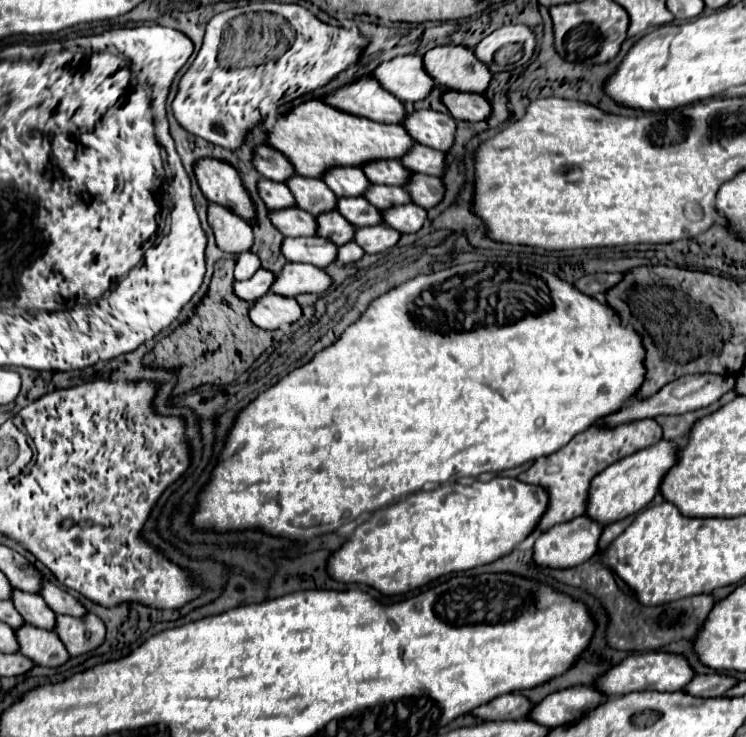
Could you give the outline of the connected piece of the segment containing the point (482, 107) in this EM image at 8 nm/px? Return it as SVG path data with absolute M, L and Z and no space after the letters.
M449 90L443 96L443 102L445 102L445 106L449 108L449 112L455 120L481 122L481 120L487 120L493 114L493 106L483 94Z

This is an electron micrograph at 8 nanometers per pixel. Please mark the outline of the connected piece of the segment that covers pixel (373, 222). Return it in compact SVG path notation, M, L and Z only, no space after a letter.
M339 198L337 212L341 212L353 226L377 226L383 224L383 212L363 198Z

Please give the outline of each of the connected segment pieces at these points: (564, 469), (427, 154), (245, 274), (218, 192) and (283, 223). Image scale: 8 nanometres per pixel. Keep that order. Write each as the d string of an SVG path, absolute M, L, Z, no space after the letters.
M653 418L631 420L625 424L613 426L613 428L595 424L595 426L587 428L587 432L581 432L579 436L575 436L575 440L571 440L559 452L537 458L533 462L533 466L521 474L521 480L527 484L545 486L549 490L549 508L547 508L545 516L541 518L539 530L547 530L559 522L567 522L567 520L573 520L573 518L585 514L587 512L587 492L591 488L591 480L599 472L603 472L607 466L611 466L613 462L659 442L661 436L663 436L663 430Z
M417 144L409 154L405 154L401 158L401 162L413 170L413 172L421 172L421 174L429 174L429 176L445 176L445 168L447 168L447 156L445 152L441 154L439 150L427 148Z
M245 252L237 258L235 266L235 280L249 280L261 268L261 260L253 252Z
M203 158L195 164L195 178L209 202L229 208L247 224L257 226L257 206L239 172L221 160Z
M285 208L271 212L271 220L285 236L315 236L319 230L317 216L311 216L301 208Z

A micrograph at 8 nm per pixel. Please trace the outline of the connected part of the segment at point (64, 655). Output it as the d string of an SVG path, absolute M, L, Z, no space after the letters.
M25 624L17 630L17 638L21 644L21 654L31 658L39 666L57 668L67 664L67 660L71 658L55 632L47 632L31 624Z

